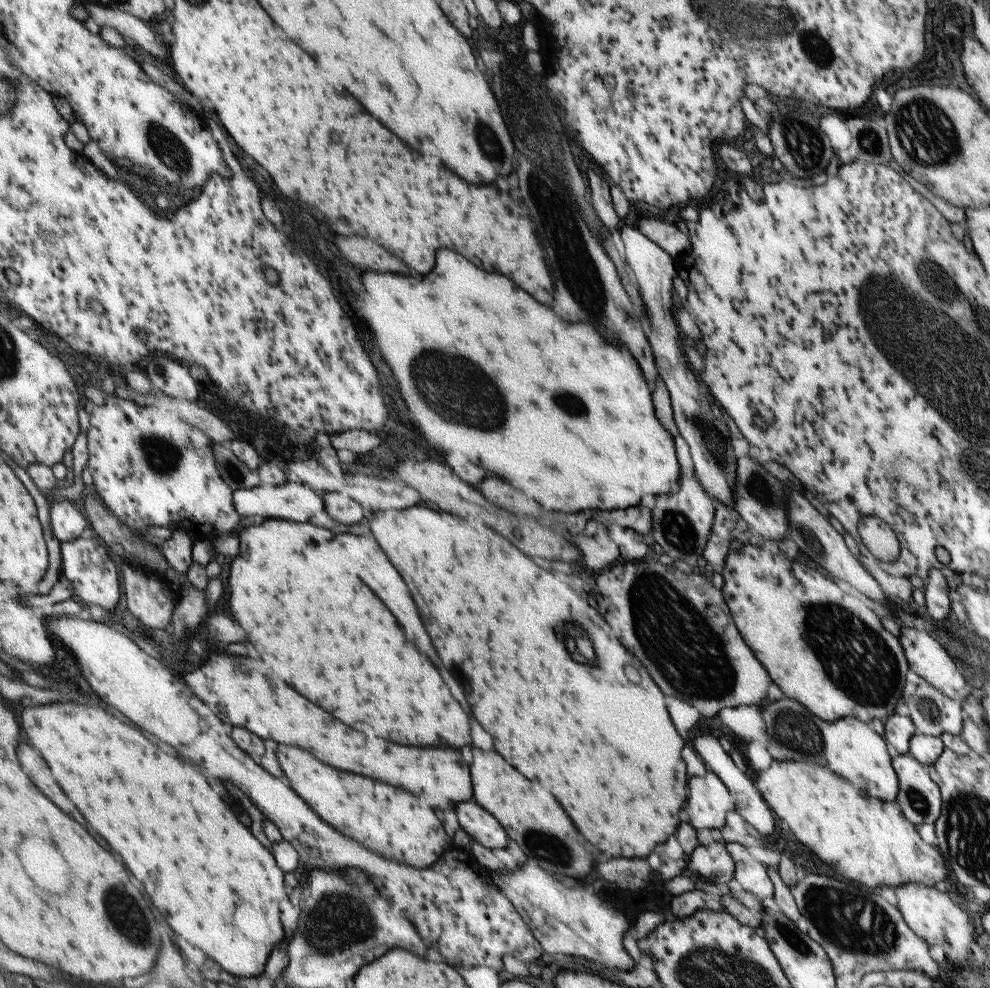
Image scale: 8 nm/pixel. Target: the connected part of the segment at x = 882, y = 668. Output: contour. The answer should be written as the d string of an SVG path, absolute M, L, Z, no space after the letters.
M752 544L744 546L740 552L730 550L725 562L722 594L729 614L744 642L752 648L762 666L770 668L769 675L788 698L795 701L798 698L812 714L829 723L845 717L857 717L870 723L872 718L888 718L894 712L902 698L909 664L906 664L898 638L884 630L878 616L858 596L844 591L814 568L796 560L788 560L786 564L786 558L774 558L768 550Z

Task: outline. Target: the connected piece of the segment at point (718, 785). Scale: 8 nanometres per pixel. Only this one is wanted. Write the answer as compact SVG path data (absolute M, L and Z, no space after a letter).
M714 771L706 776L694 775L690 783L686 812L696 830L715 830L726 824L726 812L732 808L728 789Z

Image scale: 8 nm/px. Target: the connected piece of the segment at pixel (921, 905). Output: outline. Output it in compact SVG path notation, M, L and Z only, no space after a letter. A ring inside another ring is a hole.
M908 883L902 887L896 887L895 893L898 900L898 908L905 917L906 924L921 938L931 945L940 944L948 956L948 960L954 960L956 966L968 966L968 960L972 956L972 942L974 942L974 926L964 910L960 910L944 892L937 887L927 887L918 883Z

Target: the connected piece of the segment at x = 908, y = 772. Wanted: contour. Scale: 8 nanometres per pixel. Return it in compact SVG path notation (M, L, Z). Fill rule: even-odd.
M909 752L894 758L894 770L899 780L897 803L914 824L930 824L940 816L941 792L937 784Z

